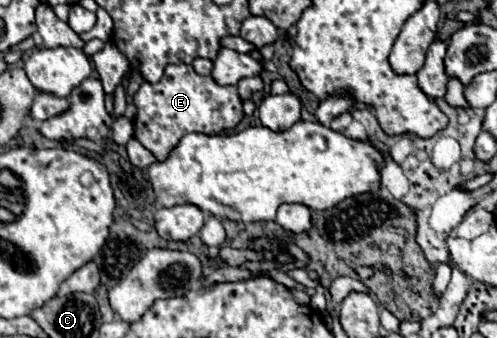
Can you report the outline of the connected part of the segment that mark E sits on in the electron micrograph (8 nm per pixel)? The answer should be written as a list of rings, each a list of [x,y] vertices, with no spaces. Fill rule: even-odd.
[[[170,64],[164,70],[164,76],[156,82],[144,82],[138,92],[134,94],[134,106],[136,106],[136,116],[134,116],[134,138],[146,146],[158,160],[164,160],[168,152],[176,146],[176,142],[190,134],[190,132],[204,132],[204,134],[218,134],[220,130],[232,130],[242,118],[242,100],[238,96],[236,86],[220,86],[212,80],[212,76],[200,76],[194,72],[192,66],[188,64]]]

